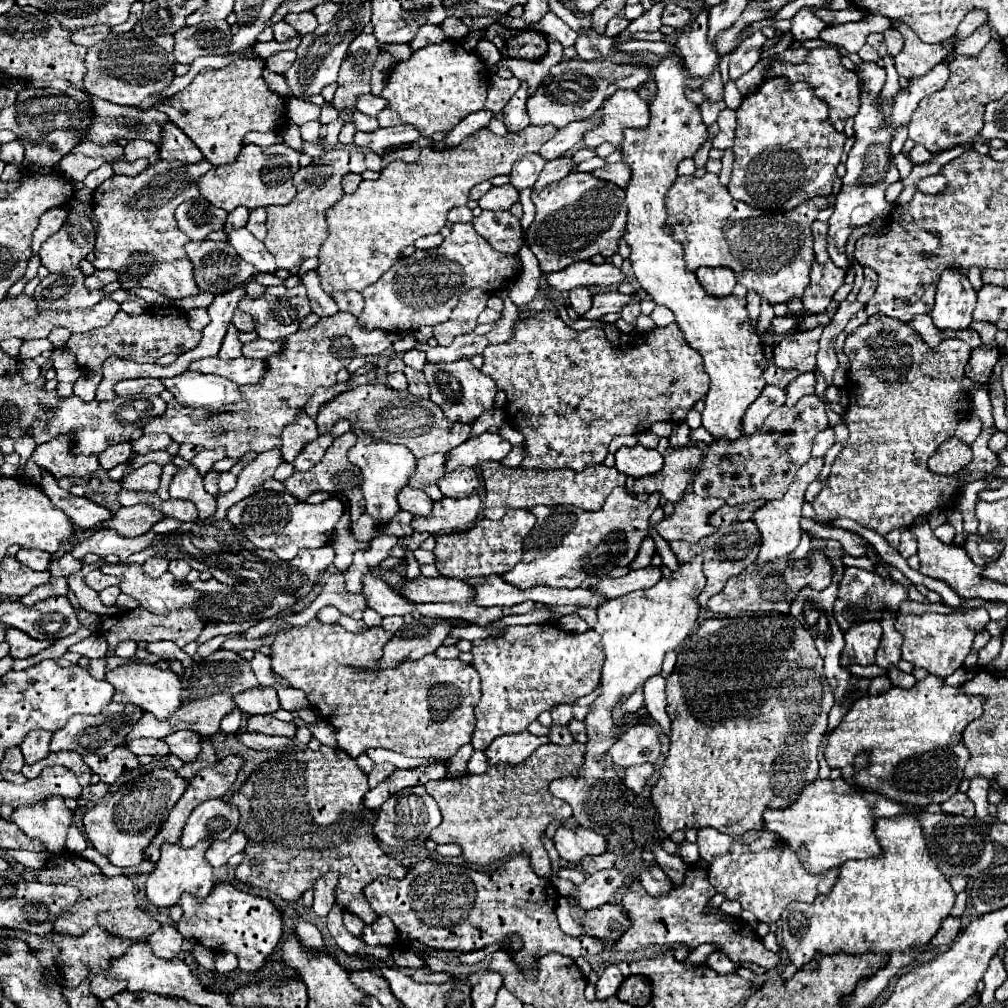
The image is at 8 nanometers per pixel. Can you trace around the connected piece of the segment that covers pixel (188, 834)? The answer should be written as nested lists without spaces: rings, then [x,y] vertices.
[[[207,800],[191,812],[177,844],[181,848],[193,848],[201,840],[227,840],[235,832],[237,824],[239,812],[235,808],[223,800]]]

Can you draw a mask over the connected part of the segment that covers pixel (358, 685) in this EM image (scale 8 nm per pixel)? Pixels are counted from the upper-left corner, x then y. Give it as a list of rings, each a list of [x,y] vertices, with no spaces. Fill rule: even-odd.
[[[311,620],[309,624],[281,632],[275,638],[275,642],[271,644],[273,670],[279,678],[287,680],[291,688],[299,688],[305,692],[309,704],[317,708],[321,718],[335,726],[339,748],[351,758],[357,758],[369,748],[385,748],[413,758],[433,756],[447,760],[457,752],[457,748],[471,742],[471,736],[475,732],[473,710],[481,698],[479,674],[467,662],[441,660],[433,654],[399,664],[397,668],[377,668],[383,648],[393,636],[395,634],[381,626],[369,628],[361,634],[351,634],[339,624],[321,624],[317,620]],[[352,667],[368,667],[369,672],[359,674]]]

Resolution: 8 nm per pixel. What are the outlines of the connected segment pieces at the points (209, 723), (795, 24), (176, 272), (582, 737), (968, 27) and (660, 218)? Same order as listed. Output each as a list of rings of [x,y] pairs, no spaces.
[[[217,650],[209,658],[197,662],[195,666],[185,670],[185,676],[181,678],[183,682],[183,706],[179,712],[169,716],[167,720],[157,720],[149,716],[147,712],[141,716],[141,720],[131,728],[127,740],[135,738],[163,738],[169,736],[171,732],[177,730],[195,730],[203,736],[211,736],[219,730],[219,722],[223,716],[227,716],[231,710],[237,708],[235,704],[235,694],[245,692],[247,688],[259,688],[259,680],[255,678],[249,660],[245,660],[241,654],[233,650]]]
[[[809,8],[799,10],[791,20],[791,32],[793,32],[795,40],[799,40],[799,42],[819,38],[819,34],[825,30],[825,26],[827,24],[823,20],[819,20],[813,12],[809,12]]]
[[[155,160],[147,170],[143,170],[139,176],[135,178],[129,178],[129,176],[111,176],[107,178],[97,190],[93,190],[93,214],[95,214],[95,222],[97,222],[97,228],[95,228],[95,256],[97,260],[93,262],[95,268],[99,270],[113,270],[113,272],[119,272],[119,284],[121,288],[125,290],[131,290],[131,288],[149,288],[149,290],[155,290],[163,296],[169,298],[169,304],[171,306],[177,306],[177,302],[181,302],[183,298],[187,296],[197,296],[199,294],[199,288],[193,280],[193,272],[191,272],[191,260],[187,260],[187,252],[185,252],[185,244],[189,242],[187,236],[177,228],[177,222],[175,222],[175,208],[187,200],[187,196],[201,196],[199,194],[199,178],[209,172],[213,166],[207,162],[207,160],[201,160],[197,164],[175,164],[175,162],[167,162],[167,160]]]
[[[571,720],[567,728],[569,728],[569,732],[573,734],[573,738],[575,738],[577,742],[587,742],[587,734],[585,734],[585,724],[583,724],[583,722]]]
[[[985,10],[969,12],[969,14],[963,18],[963,22],[959,24],[959,28],[957,28],[957,38],[955,38],[955,40],[961,40],[961,38],[969,36],[975,28],[979,28],[979,26],[985,24],[985,22],[987,22],[987,12],[985,12]]]
[[[673,54],[663,58],[653,70],[653,76],[657,80],[657,96],[649,104],[651,120],[643,130],[627,128],[623,132],[625,140],[621,146],[623,162],[629,164],[633,172],[631,182],[625,188],[629,206],[625,232],[625,238],[631,246],[629,258],[633,264],[633,274],[639,280],[641,288],[653,298],[655,304],[667,306],[675,314],[675,320],[685,334],[687,344],[703,356],[705,372],[711,378],[705,410],[701,412],[703,428],[715,440],[737,440],[739,436],[743,436],[741,424],[745,410],[765,388],[761,374],[767,368],[767,360],[763,356],[759,336],[751,332],[749,316],[745,310],[747,302],[737,300],[735,296],[709,296],[699,286],[697,276],[685,270],[681,244],[663,230],[663,226],[667,224],[665,192],[677,178],[677,164],[685,158],[695,156],[695,152],[707,140],[707,126],[701,122],[697,104],[693,104],[683,92],[685,86],[697,90],[701,80],[693,80],[691,74],[679,66],[679,56]]]

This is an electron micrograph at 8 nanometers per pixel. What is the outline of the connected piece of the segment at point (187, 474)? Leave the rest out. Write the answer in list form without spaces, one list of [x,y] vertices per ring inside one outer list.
[[[193,466],[179,468],[179,472],[175,474],[175,478],[169,486],[169,494],[171,494],[171,498],[181,498],[181,500],[193,502],[199,510],[199,522],[215,516],[217,498],[211,496],[203,488],[203,476],[199,476],[199,470]]]

